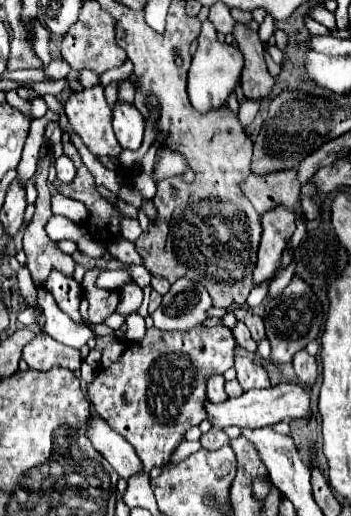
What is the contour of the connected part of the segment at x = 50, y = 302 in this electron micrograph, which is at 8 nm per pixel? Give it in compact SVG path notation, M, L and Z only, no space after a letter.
M39 289L38 298L40 306L44 307L44 317L46 317L40 329L42 333L50 335L52 339L68 347L76 347L76 349L80 349L90 337L94 337L94 333L86 325L76 323L66 313L62 313L49 292Z

